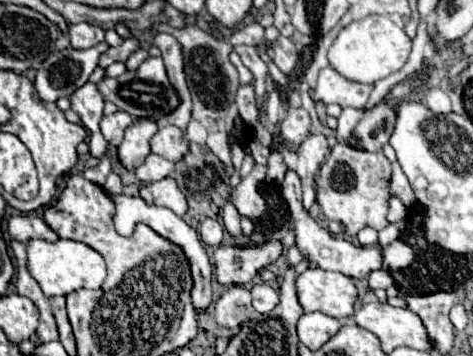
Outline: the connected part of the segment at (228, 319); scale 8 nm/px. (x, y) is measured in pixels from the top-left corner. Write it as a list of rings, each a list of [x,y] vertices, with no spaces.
[[[242,285],[224,289],[216,301],[216,323],[228,329],[236,329],[254,317],[250,291]]]

